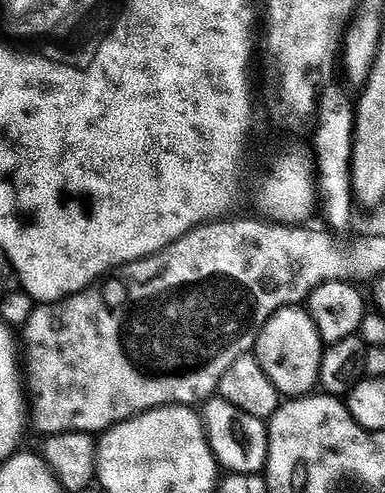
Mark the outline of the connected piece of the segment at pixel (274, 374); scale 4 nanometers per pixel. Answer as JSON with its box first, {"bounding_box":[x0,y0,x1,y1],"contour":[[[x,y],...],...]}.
{"bounding_box":[255,307,322,399],"contour":[[[301,307],[280,309],[261,328],[255,346],[255,356],[259,359],[263,371],[267,371],[267,379],[275,383],[275,387],[285,399],[304,397],[318,388],[321,380],[322,352],[321,336],[308,312]]]}

